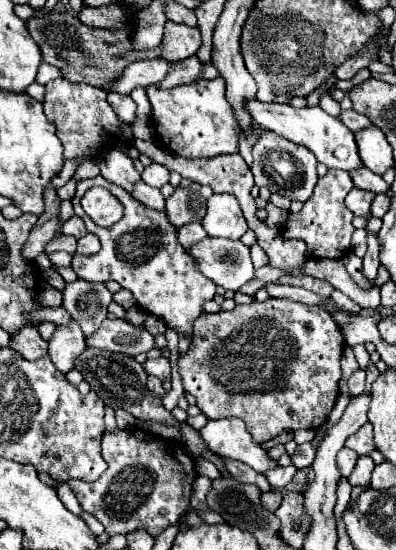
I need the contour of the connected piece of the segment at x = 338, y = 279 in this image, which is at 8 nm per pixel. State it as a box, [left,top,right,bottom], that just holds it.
[303,258,377,308]

